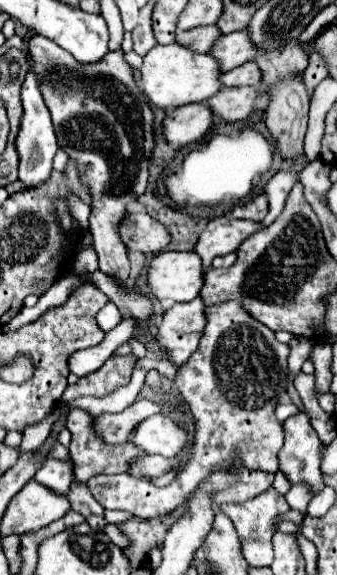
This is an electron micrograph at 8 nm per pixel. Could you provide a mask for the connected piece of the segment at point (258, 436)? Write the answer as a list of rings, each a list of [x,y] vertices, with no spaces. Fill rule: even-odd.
[[[239,300],[207,306],[205,316],[207,326],[199,344],[199,354],[195,352],[191,362],[187,362],[175,378],[177,390],[189,404],[197,426],[195,444],[185,468],[165,488],[157,488],[153,482],[129,474],[93,476],[87,486],[103,508],[127,510],[143,520],[167,516],[187,500],[213,468],[223,466],[233,452],[241,452],[247,468],[265,472],[279,470],[277,452],[283,446],[283,428],[275,418],[275,406],[279,394],[285,390],[291,348],[289,344],[277,342],[275,334],[249,316]]]

